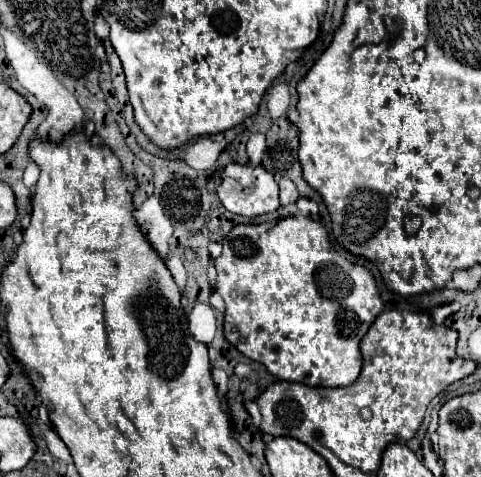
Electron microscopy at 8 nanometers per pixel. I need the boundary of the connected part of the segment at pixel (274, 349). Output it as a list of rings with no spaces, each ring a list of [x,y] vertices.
[[[286,217],[280,219],[276,225],[236,225],[222,241],[222,255],[214,261],[216,271],[218,271],[218,279],[216,279],[216,291],[220,293],[220,297],[226,303],[226,317],[224,317],[224,337],[246,357],[250,357],[252,361],[262,363],[274,377],[278,379],[288,379],[288,381],[298,381],[310,387],[348,387],[352,385],[362,369],[362,355],[360,355],[360,341],[366,335],[368,327],[374,323],[374,319],[378,317],[378,313],[382,311],[382,299],[380,299],[380,291],[376,285],[374,275],[356,263],[350,263],[348,259],[340,257],[330,241],[328,241],[328,231],[322,223],[310,219],[310,217]]]

